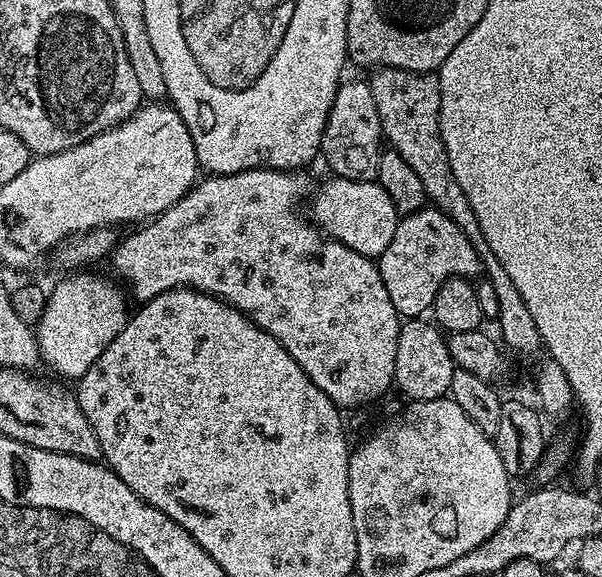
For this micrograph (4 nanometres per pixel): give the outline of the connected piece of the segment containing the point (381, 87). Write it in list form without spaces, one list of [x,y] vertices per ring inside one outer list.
[[[378,67],[368,76],[371,97],[375,97],[375,105],[379,109],[379,121],[384,142],[396,151],[412,171],[417,174],[425,190],[425,198],[438,211],[443,212],[465,236],[471,241],[475,253],[481,259],[484,278],[495,285],[495,298],[499,300],[499,313],[495,326],[501,330],[499,339],[506,348],[518,351],[521,355],[542,354],[543,344],[539,337],[539,329],[535,329],[535,320],[527,310],[523,297],[519,297],[519,289],[507,277],[507,269],[499,265],[495,253],[491,253],[491,245],[487,245],[487,237],[483,237],[483,229],[479,229],[479,217],[475,217],[475,209],[471,209],[471,201],[459,189],[459,181],[451,173],[451,161],[447,157],[447,149],[441,136],[441,81],[436,74],[395,69],[394,67]]]

